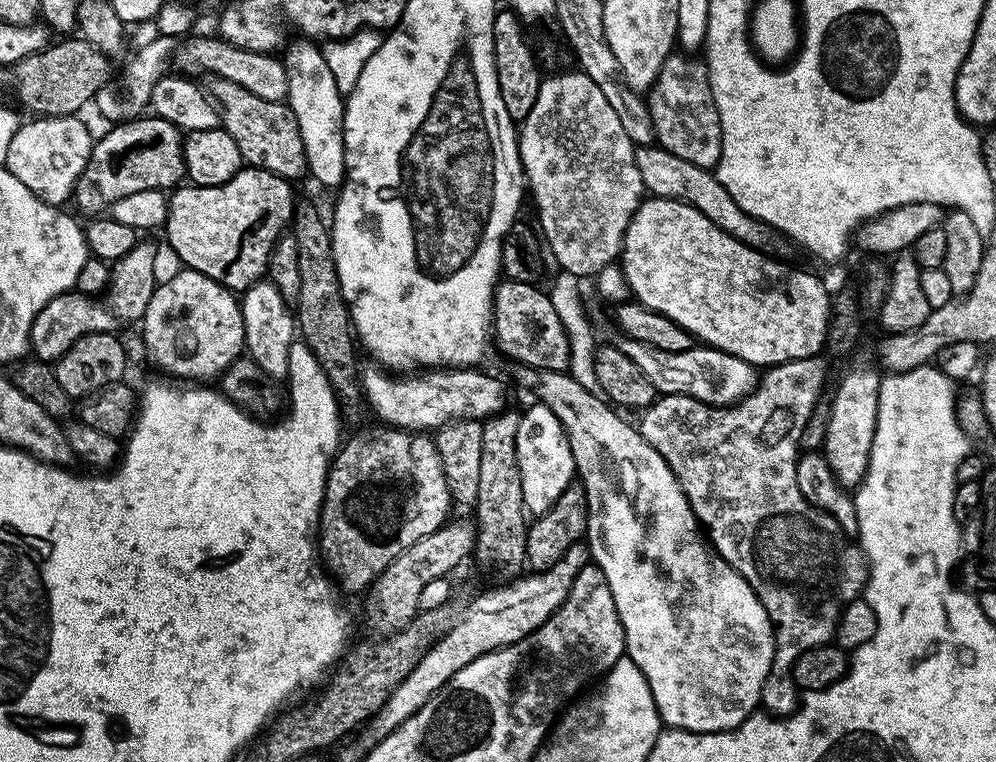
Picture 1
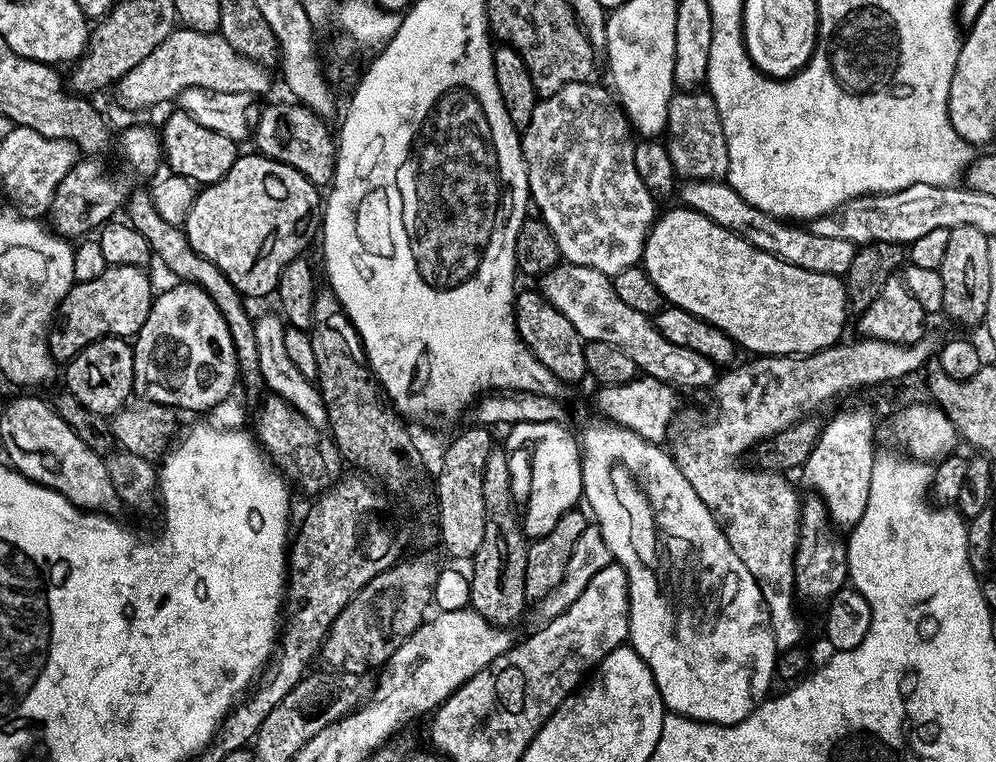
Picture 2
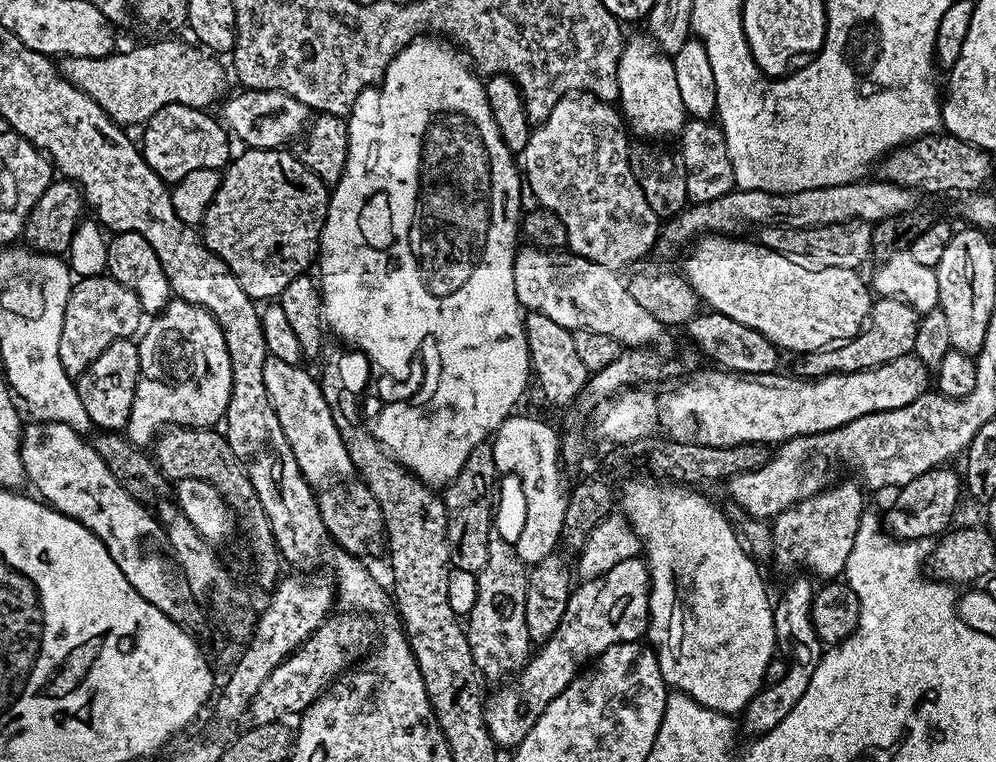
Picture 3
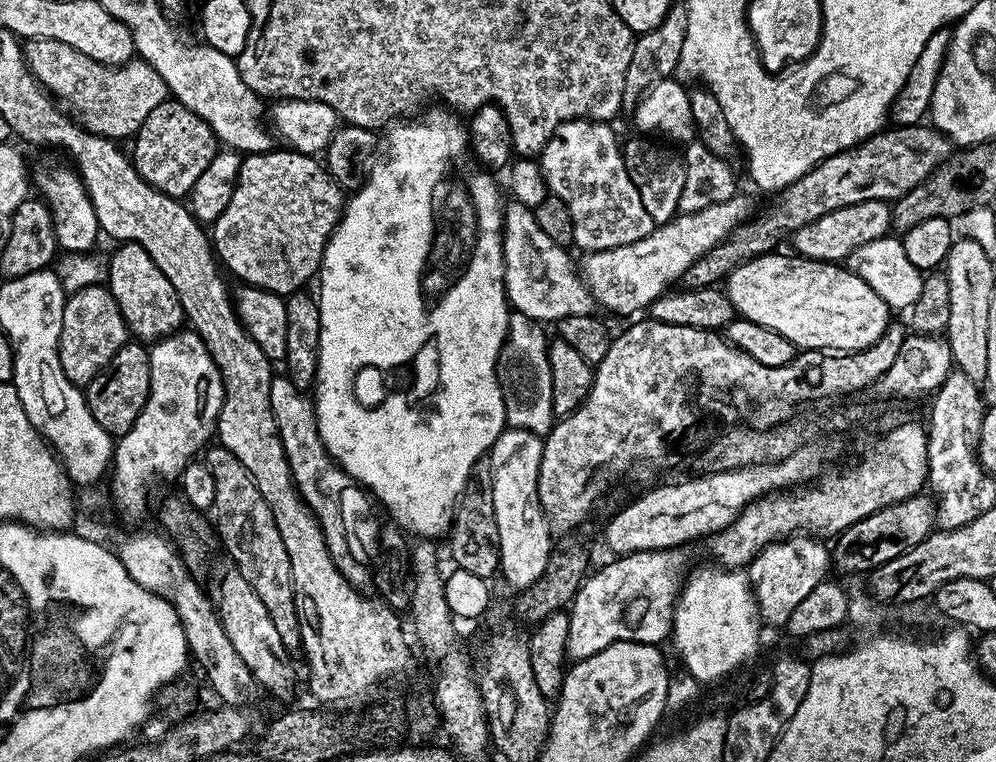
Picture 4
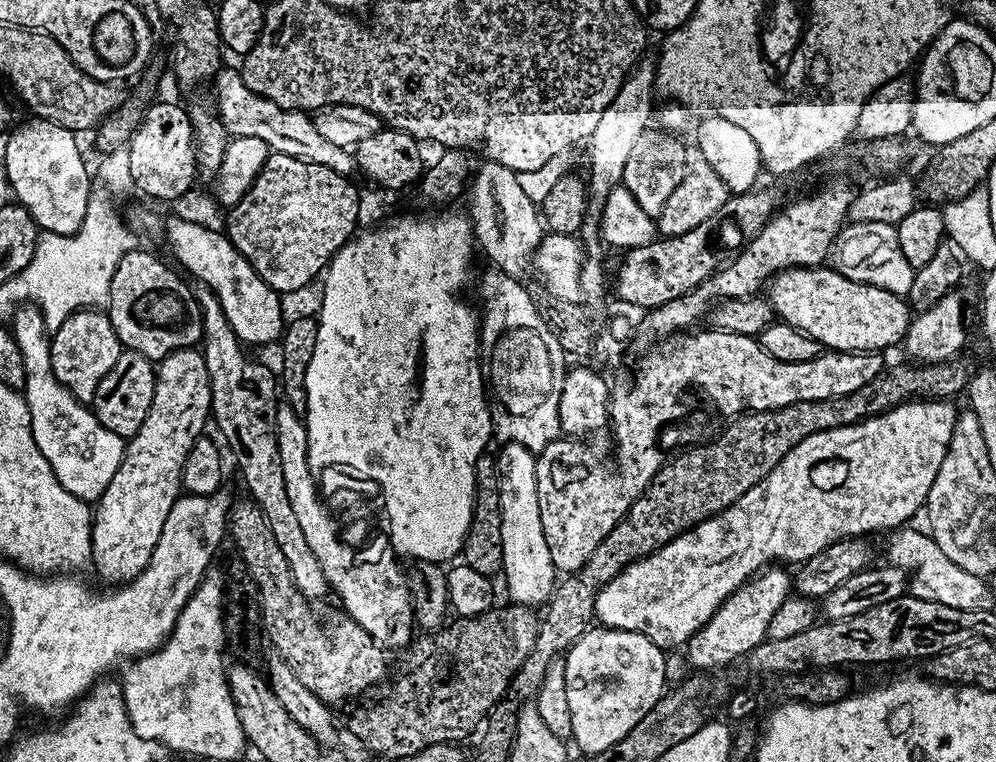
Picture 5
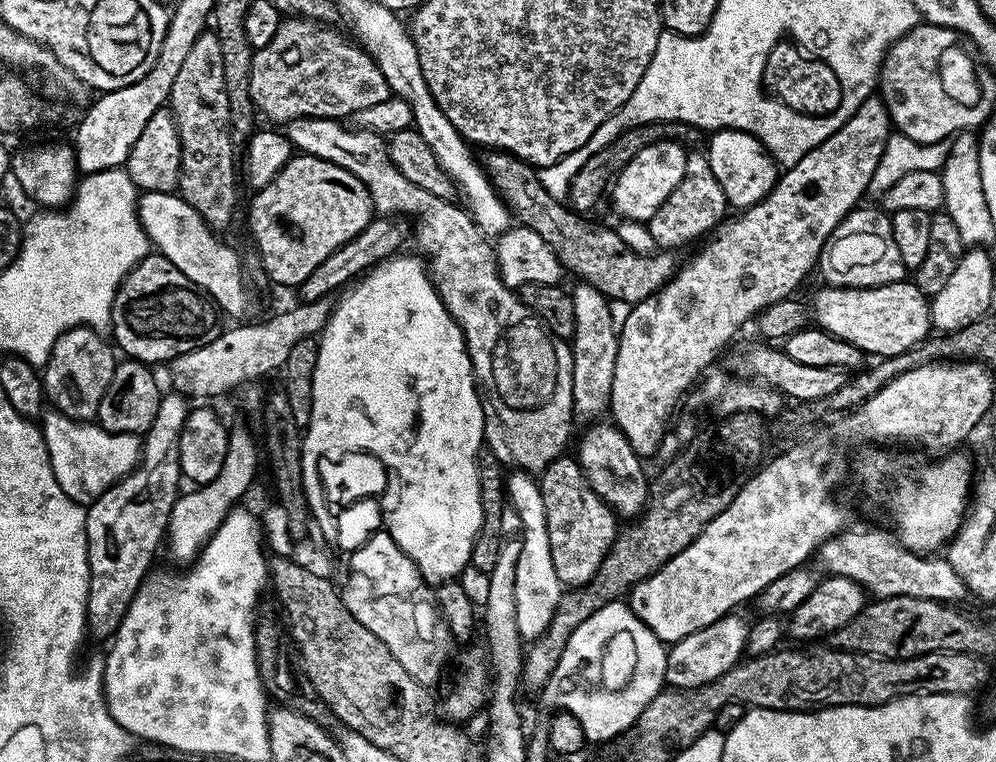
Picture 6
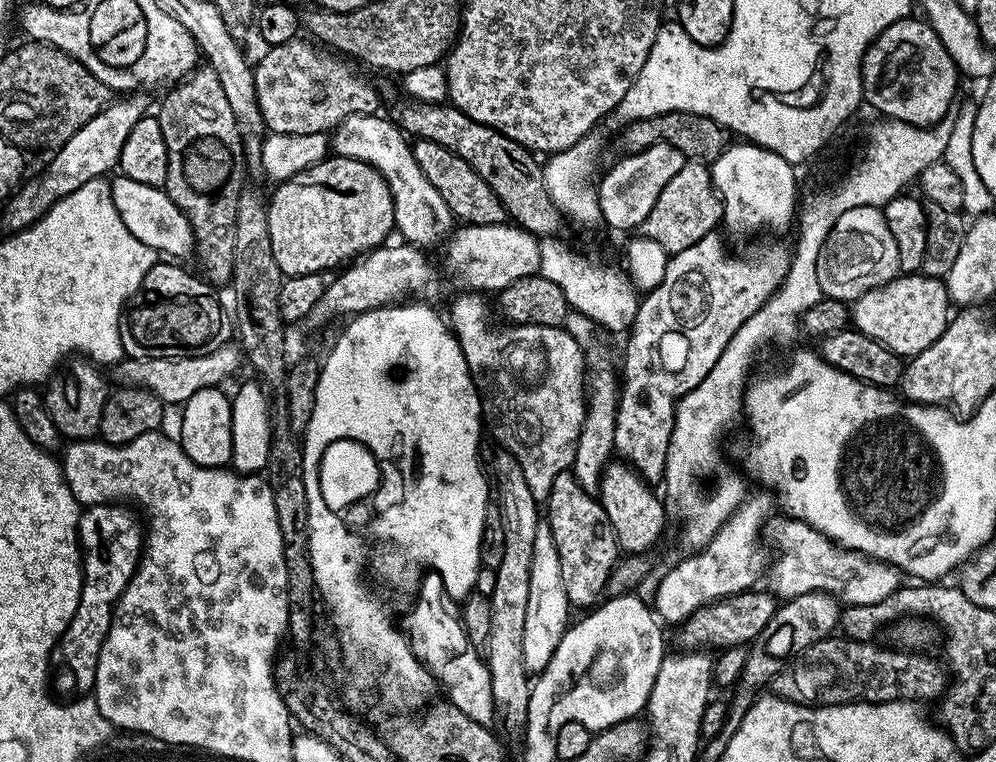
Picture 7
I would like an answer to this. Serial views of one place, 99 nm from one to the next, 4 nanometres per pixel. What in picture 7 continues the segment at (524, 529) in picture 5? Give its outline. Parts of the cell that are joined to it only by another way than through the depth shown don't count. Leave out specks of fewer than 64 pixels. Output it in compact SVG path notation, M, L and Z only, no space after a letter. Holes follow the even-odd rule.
M546 522L538 526L534 544L534 558L530 568L530 599L526 606L526 626L522 630L522 662L526 662L529 674L539 674L554 658L558 642L562 642L570 627L570 605L566 590L562 590L562 562L558 562L558 550L550 526Z

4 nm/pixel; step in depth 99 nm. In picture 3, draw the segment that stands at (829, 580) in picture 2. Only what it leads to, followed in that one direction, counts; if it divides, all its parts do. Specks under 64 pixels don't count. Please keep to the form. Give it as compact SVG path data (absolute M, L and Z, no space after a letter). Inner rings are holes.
M796 574L796 577L785 586L780 601L775 601L772 613L776 652L791 663L783 679L779 679L774 685L761 687L756 697L745 706L742 713L743 731L745 728L746 731L752 732L751 734L763 734L774 730L774 726L778 726L778 722L782 722L782 718L786 718L786 714L790 714L790 710L798 706L798 698L802 698L802 694L806 694L810 687L810 678L814 678L814 670L818 670L818 662L822 655L822 645L812 621L813 595L813 577L808 574Z

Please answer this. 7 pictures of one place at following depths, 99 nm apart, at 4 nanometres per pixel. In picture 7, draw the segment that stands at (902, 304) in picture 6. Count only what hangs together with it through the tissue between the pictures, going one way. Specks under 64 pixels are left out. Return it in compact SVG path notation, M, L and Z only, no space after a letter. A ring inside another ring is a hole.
M901 274L866 294L851 305L850 324L857 332L866 334L882 346L894 350L902 358L917 356L948 328L950 319L948 286L923 274Z

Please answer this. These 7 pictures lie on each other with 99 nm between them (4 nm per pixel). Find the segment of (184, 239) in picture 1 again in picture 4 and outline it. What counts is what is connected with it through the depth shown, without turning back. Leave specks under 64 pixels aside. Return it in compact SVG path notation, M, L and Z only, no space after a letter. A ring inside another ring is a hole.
M291 150L276 151L254 152L241 159L234 194L226 210L222 210L216 223L211 225L210 239L219 263L240 282L287 298L301 291L304 283L319 273L324 248L344 214L346 196L327 171L315 164L313 157Z

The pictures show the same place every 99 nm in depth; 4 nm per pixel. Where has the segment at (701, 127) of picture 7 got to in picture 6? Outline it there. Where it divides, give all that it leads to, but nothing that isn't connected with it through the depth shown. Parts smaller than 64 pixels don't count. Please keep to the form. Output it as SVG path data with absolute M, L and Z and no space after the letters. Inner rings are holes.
M660 120L657 124L640 124L637 128L627 128L610 146L598 150L578 170L578 174L572 179L570 187L566 192L566 200L573 212L588 214L588 211L599 202L600 198L605 197L609 182L613 179L614 173L624 168L638 154L638 150L659 145L661 142L675 142L680 146L696 146L702 136L701 129L694 124L683 124L680 120Z

